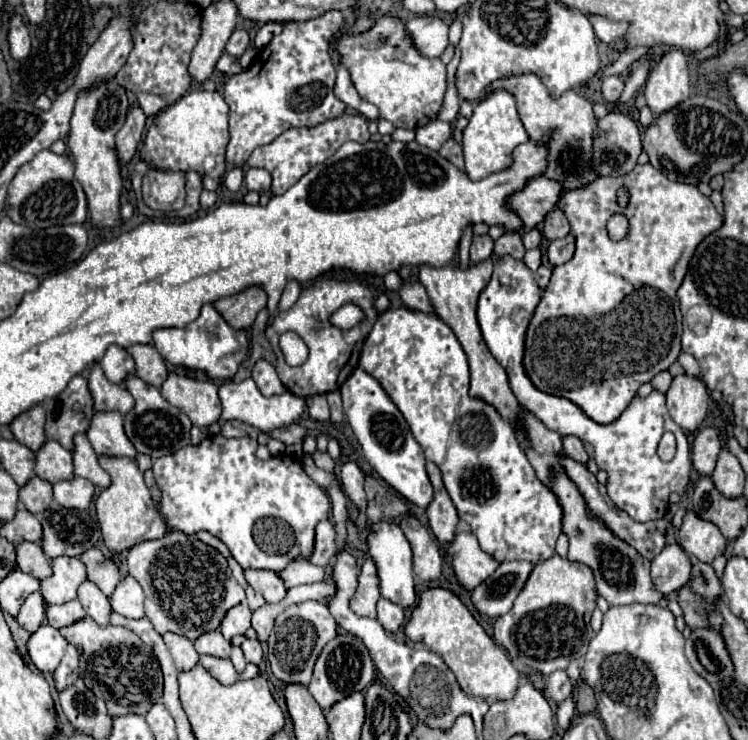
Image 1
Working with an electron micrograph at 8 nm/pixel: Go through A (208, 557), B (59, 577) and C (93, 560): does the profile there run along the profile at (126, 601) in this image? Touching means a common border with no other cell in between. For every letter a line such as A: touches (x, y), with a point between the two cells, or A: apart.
A: touches (141, 588)
B: apart
C: touches (116, 585)

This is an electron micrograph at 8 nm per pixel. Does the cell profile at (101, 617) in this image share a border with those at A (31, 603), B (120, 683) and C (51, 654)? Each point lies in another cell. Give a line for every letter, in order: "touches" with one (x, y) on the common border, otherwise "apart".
A: apart
B: touches (97, 622)
C: apart

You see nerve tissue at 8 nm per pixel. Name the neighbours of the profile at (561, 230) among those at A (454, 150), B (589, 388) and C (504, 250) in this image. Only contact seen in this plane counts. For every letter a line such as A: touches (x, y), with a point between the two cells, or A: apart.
A: apart
B: touches (566, 217)
C: apart

